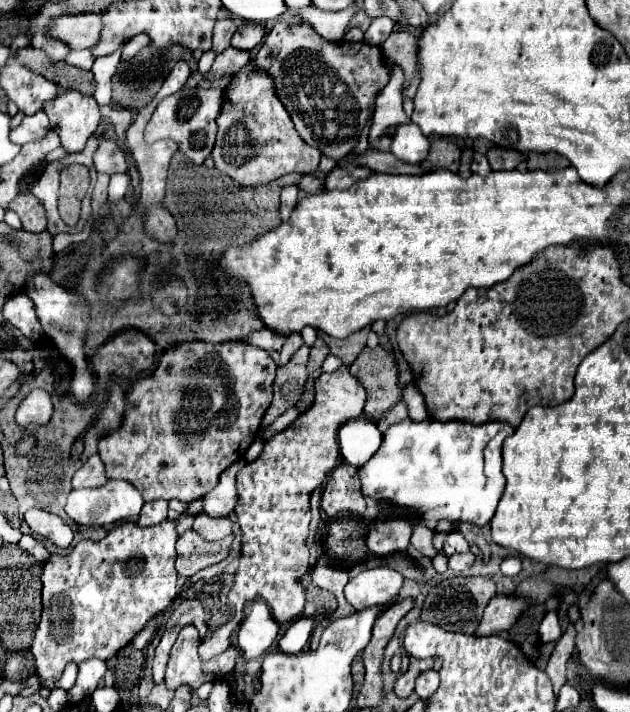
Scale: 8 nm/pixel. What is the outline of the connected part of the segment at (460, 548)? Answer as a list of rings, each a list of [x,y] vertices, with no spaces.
[[[454,530],[454,532],[448,534],[442,552],[444,552],[446,556],[450,556],[450,554],[454,554],[454,552],[468,552],[468,550],[470,550],[470,546],[468,546],[468,542],[464,540],[464,536],[462,536],[458,530]]]

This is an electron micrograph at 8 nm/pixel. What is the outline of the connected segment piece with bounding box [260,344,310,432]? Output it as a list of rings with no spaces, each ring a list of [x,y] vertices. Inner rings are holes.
[[[302,344],[302,348],[290,358],[290,362],[276,370],[274,400],[264,414],[260,432],[264,428],[268,428],[268,424],[272,424],[280,414],[284,414],[288,408],[292,408],[300,400],[302,390],[304,390],[304,382],[306,382],[308,352],[310,352],[310,348],[306,344]]]

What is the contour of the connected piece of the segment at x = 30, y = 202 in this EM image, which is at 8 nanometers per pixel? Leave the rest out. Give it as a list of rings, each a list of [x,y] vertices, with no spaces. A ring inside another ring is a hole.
[[[18,194],[10,202],[8,208],[20,216],[24,230],[28,230],[28,232],[44,232],[46,230],[44,208],[32,194]]]

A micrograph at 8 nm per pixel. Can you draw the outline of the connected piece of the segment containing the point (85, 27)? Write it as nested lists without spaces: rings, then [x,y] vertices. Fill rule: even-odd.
[[[80,14],[80,16],[62,16],[50,22],[44,30],[48,38],[56,38],[70,48],[90,48],[100,40],[100,14]]]

